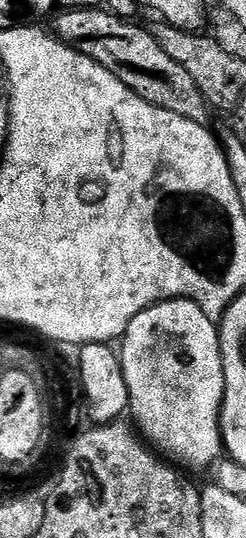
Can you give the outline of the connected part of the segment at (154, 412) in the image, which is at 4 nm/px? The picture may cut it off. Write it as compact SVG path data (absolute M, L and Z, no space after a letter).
M162 300L142 310L130 322L118 355L128 387L128 408L136 419L139 435L169 461L185 464L180 465L185 469L211 469L222 456L220 407L224 401L224 367L217 321L210 319L192 300Z

